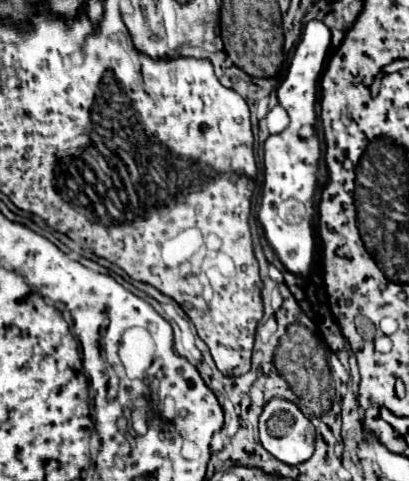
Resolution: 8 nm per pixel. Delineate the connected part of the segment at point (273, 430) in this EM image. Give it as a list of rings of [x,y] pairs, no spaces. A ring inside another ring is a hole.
[[[271,399],[261,417],[259,417],[259,437],[261,445],[281,463],[299,465],[313,455],[315,445],[315,427],[313,423],[299,411],[299,407],[287,399]]]

